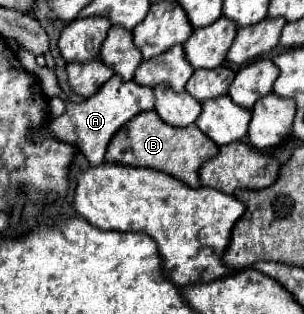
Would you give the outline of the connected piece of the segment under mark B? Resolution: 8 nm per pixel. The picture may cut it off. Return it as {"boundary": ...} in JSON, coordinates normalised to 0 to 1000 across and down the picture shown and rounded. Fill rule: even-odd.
{"boundary":[[[507,354],[454,360],[441,379],[428,379],[362,449],[349,481],[349,513],[401,519],[401,525],[441,525],[441,532],[493,532],[533,551],[553,551],[618,596],[658,596],[651,538],[671,513],[704,500],[717,487],[717,462],[691,449],[645,398],[625,398],[612,411],[566,411],[546,398]]]}

